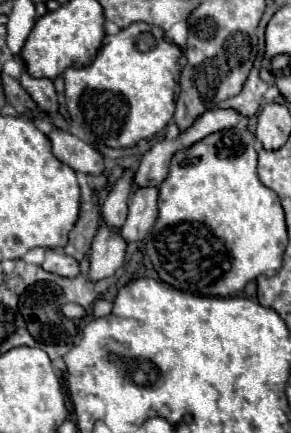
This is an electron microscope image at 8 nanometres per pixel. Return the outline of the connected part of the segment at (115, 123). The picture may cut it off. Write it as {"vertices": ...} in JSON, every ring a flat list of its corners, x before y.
{"vertices":[[136,23,112,35,112,43,104,43,98,57,88,67,70,67,64,71,66,107,72,121,90,137,92,145,114,149,134,147,140,139,150,139,162,131,176,103,176,77,186,65,184,51,170,43,162,29]]}

